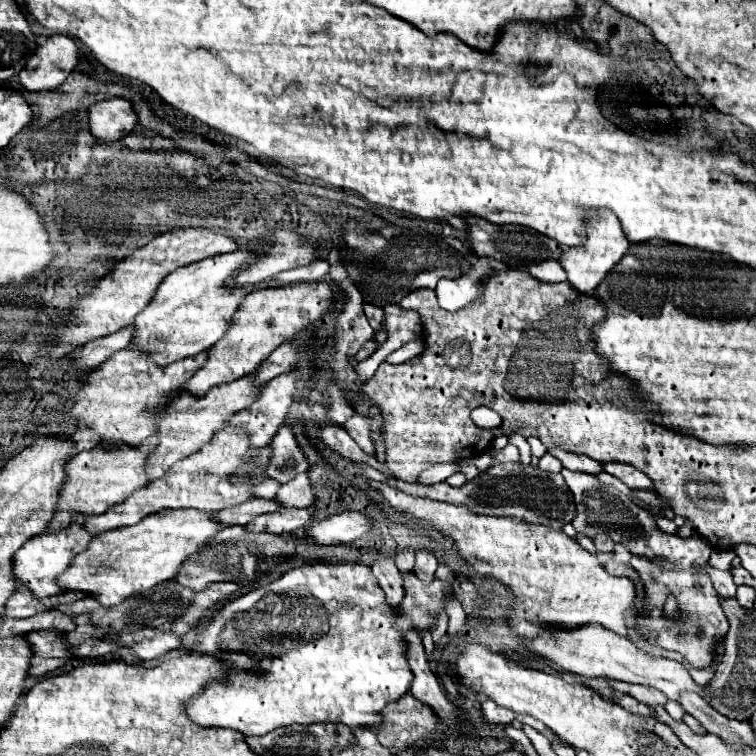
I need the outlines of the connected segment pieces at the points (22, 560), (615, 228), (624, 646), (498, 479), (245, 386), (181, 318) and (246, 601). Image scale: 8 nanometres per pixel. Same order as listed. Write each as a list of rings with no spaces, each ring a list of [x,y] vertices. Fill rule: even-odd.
[[[79,514],[75,518],[75,524],[67,530],[59,530],[59,532],[43,532],[39,536],[33,536],[31,540],[27,540],[19,552],[13,556],[13,574],[19,578],[19,582],[23,582],[25,586],[29,586],[33,590],[35,596],[39,598],[49,598],[55,596],[59,592],[65,592],[65,588],[61,588],[61,584],[57,582],[59,576],[71,566],[71,562],[77,558],[77,554],[85,552],[91,544],[91,540],[95,538],[95,534],[85,530],[85,518],[83,514]]]
[[[609,210],[605,212],[597,212],[597,216],[585,216],[591,224],[589,228],[589,236],[587,242],[583,246],[575,246],[569,248],[561,254],[559,262],[567,272],[567,280],[579,290],[579,292],[587,292],[587,294],[595,294],[597,286],[601,284],[601,280],[609,274],[609,270],[613,270],[613,266],[627,254],[629,250],[629,242],[625,240],[625,234],[621,232],[621,224],[617,220],[617,216]]]
[[[585,624],[585,628],[575,628],[573,632],[551,632],[547,634],[549,640],[539,638],[539,654],[545,660],[551,660],[559,664],[563,670],[581,674],[585,678],[605,678],[605,680],[621,680],[629,684],[641,684],[641,686],[651,686],[667,694],[669,700],[679,700],[681,692],[695,692],[699,694],[707,704],[713,704],[711,688],[705,684],[697,684],[687,668],[681,662],[669,660],[669,658],[659,658],[659,656],[649,656],[641,652],[633,642],[629,642],[623,636],[617,636],[609,632],[607,628],[601,628],[601,624]]]
[[[493,458],[491,466],[487,470],[481,470],[481,474],[473,480],[471,484],[471,492],[467,492],[467,484],[463,484],[459,490],[451,488],[445,482],[427,486],[427,484],[419,484],[419,482],[405,482],[399,480],[395,476],[383,474],[375,468],[364,463],[353,463],[353,466],[361,472],[365,472],[371,480],[379,480],[379,482],[387,482],[407,494],[413,496],[429,496],[435,500],[443,500],[447,504],[461,504],[465,506],[469,512],[473,514],[483,514],[483,516],[511,516],[511,518],[519,518],[523,522],[529,524],[543,524],[543,526],[551,526],[553,530],[561,530],[563,524],[571,522],[575,516],[575,502],[573,502],[573,494],[571,490],[565,486],[561,474],[545,474],[545,472],[533,472],[527,470],[525,472],[525,464],[523,462],[497,462]],[[525,480],[527,480],[527,490],[525,490]]]
[[[255,372],[215,386],[211,388],[205,396],[193,396],[189,392],[181,392],[181,398],[173,400],[175,404],[169,404],[169,408],[163,414],[163,420],[159,424],[159,434],[161,438],[177,438],[177,442],[181,442],[181,458],[191,456],[193,452],[201,450],[205,444],[209,444],[213,440],[213,436],[225,428],[229,424],[229,420],[241,412],[243,408],[249,408],[253,402],[257,402],[257,398],[261,396],[261,388],[255,386]]]
[[[235,250],[229,254],[205,258],[197,264],[189,264],[167,276],[159,284],[149,308],[137,316],[133,324],[135,338],[131,344],[147,350],[161,366],[211,348],[233,326],[233,316],[247,298],[247,290],[233,284],[233,276],[247,264],[255,262],[259,256],[261,252]]]
[[[307,564],[301,568],[287,570],[279,580],[275,580],[267,586],[259,586],[259,588],[243,594],[237,600],[225,602],[223,610],[219,614],[215,614],[211,622],[205,624],[205,630],[199,636],[199,652],[217,654],[217,656],[229,660],[233,666],[231,676],[223,682],[209,682],[207,690],[201,696],[189,700],[189,708],[187,708],[189,718],[201,726],[233,728],[237,732],[243,732],[245,736],[265,736],[273,728],[291,726],[291,724],[315,724],[315,722],[339,722],[339,724],[347,724],[347,726],[377,726],[377,724],[381,724],[385,704],[391,700],[397,700],[399,696],[409,692],[411,682],[415,678],[409,668],[405,634],[409,630],[415,630],[417,634],[433,632],[437,616],[443,610],[443,594],[445,592],[443,592],[443,582],[437,576],[429,584],[419,580],[413,572],[403,572],[401,576],[403,576],[403,586],[405,586],[405,596],[403,596],[399,608],[387,606],[387,602],[383,600],[383,594],[381,594],[383,590],[379,590],[379,586],[377,586],[379,582],[371,574],[371,568],[365,564]]]

